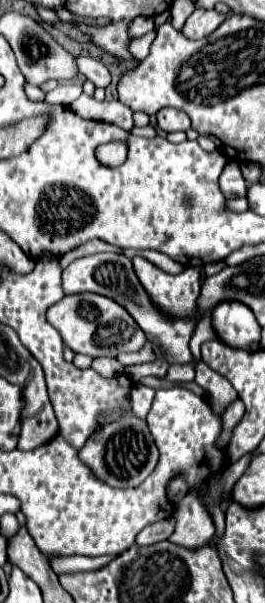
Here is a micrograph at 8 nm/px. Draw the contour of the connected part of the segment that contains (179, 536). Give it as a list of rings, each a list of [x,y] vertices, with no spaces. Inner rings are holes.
[[[188,493],[182,501],[174,505],[174,519],[176,519],[176,531],[172,533],[170,541],[198,549],[206,545],[214,535],[214,523],[208,515],[206,507],[200,503],[198,497]]]

